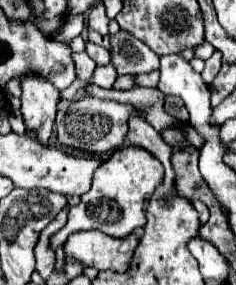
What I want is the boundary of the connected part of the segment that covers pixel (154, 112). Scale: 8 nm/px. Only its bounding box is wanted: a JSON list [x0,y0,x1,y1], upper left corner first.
[84,84,176,132]

